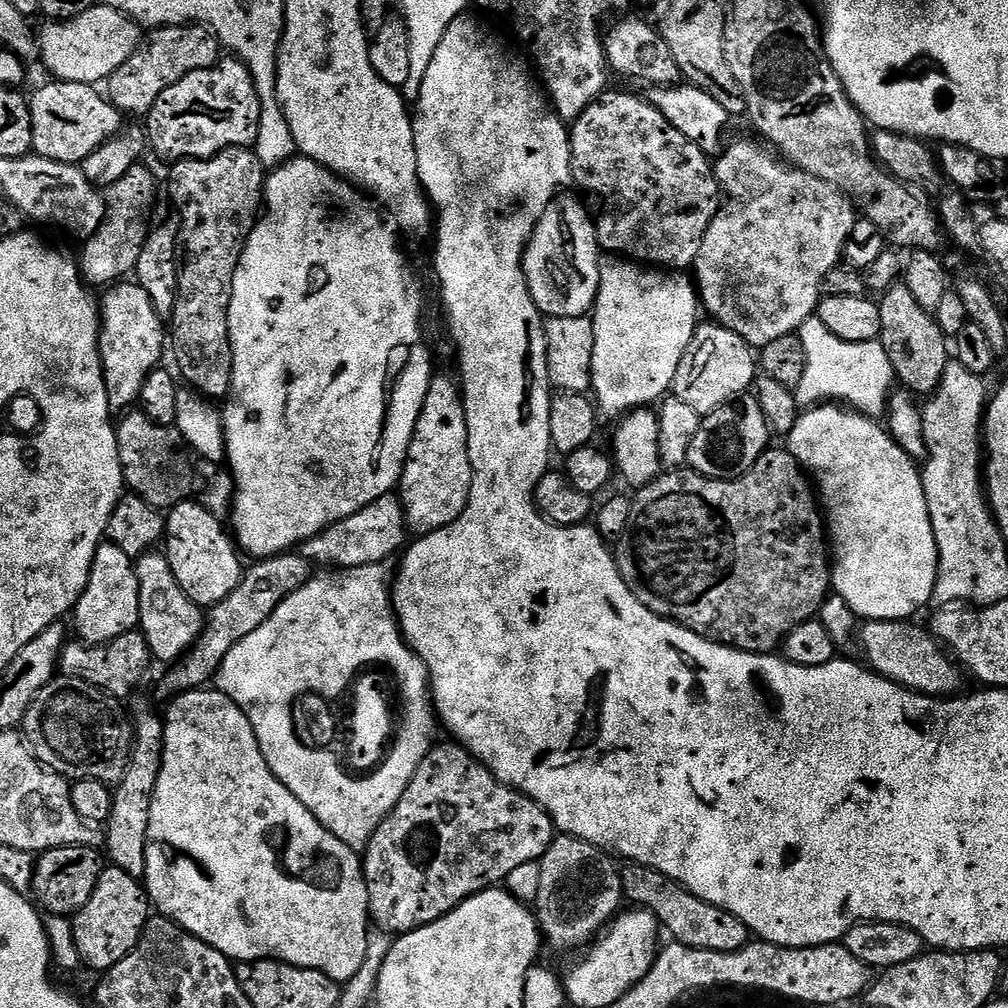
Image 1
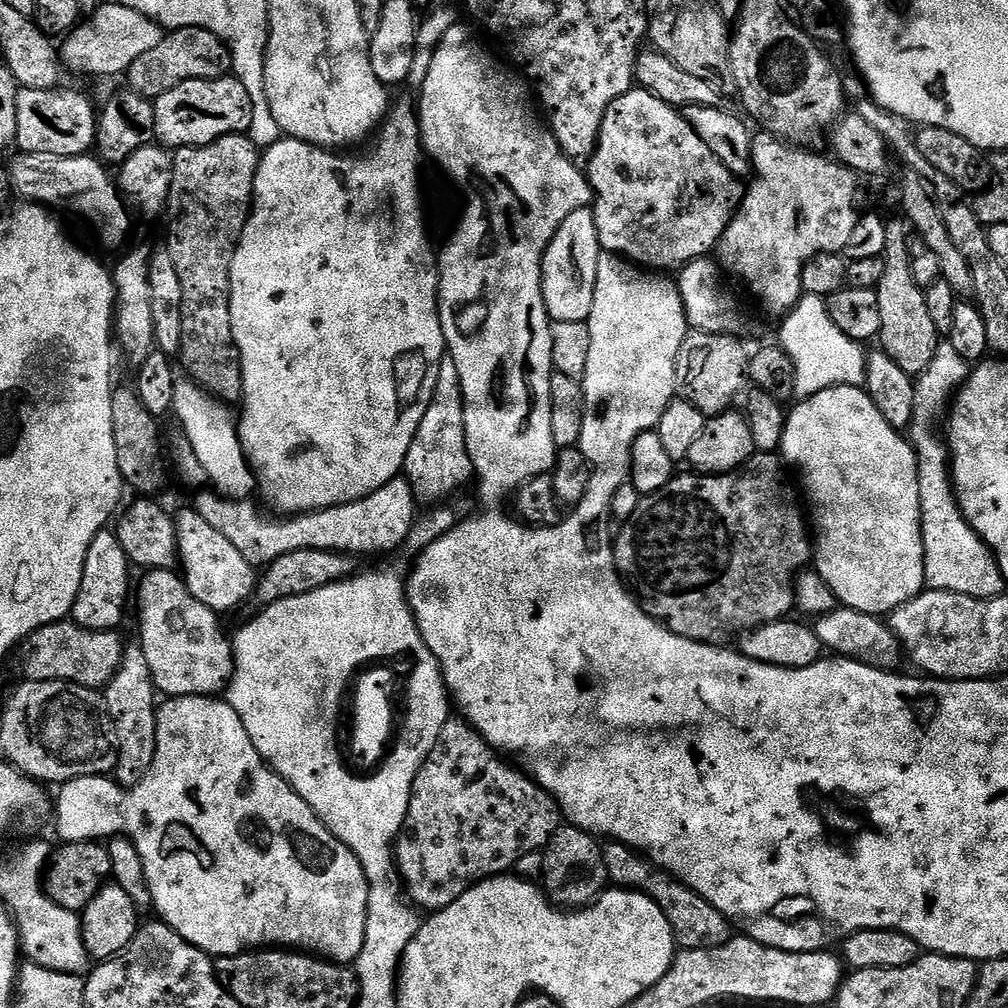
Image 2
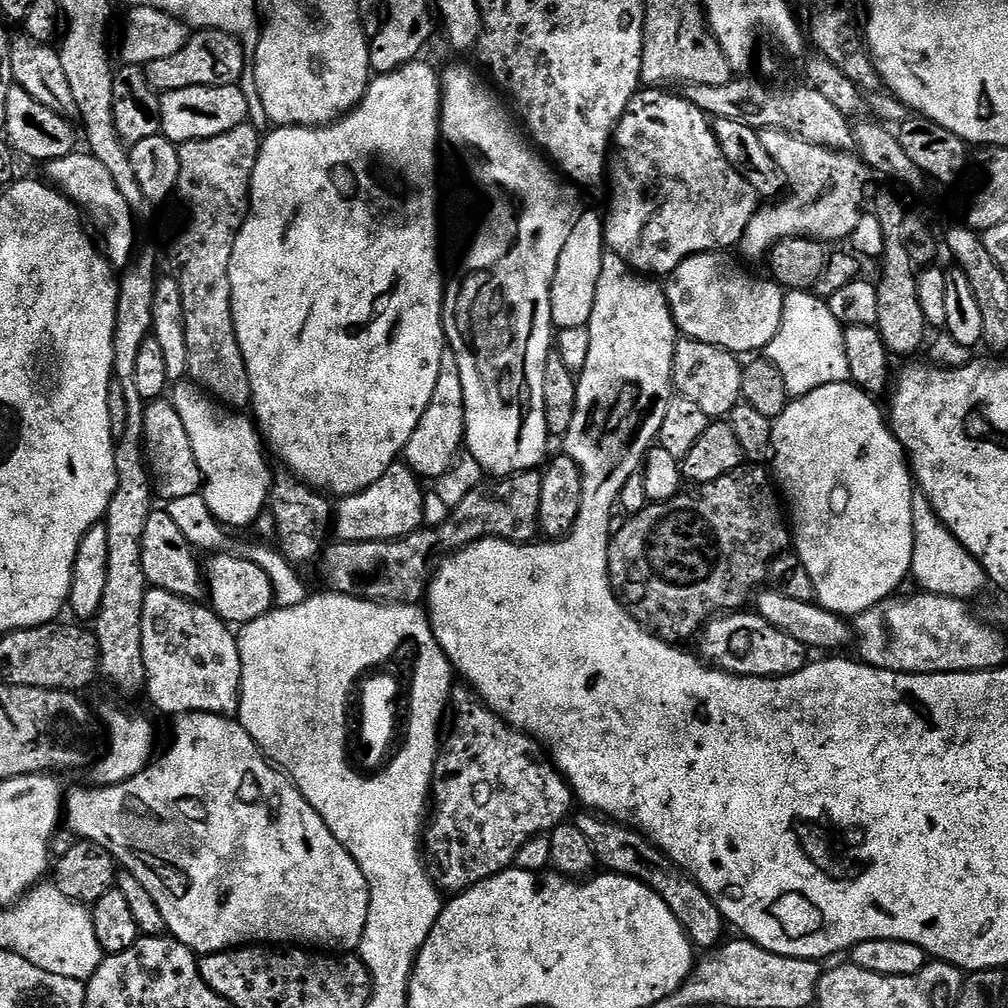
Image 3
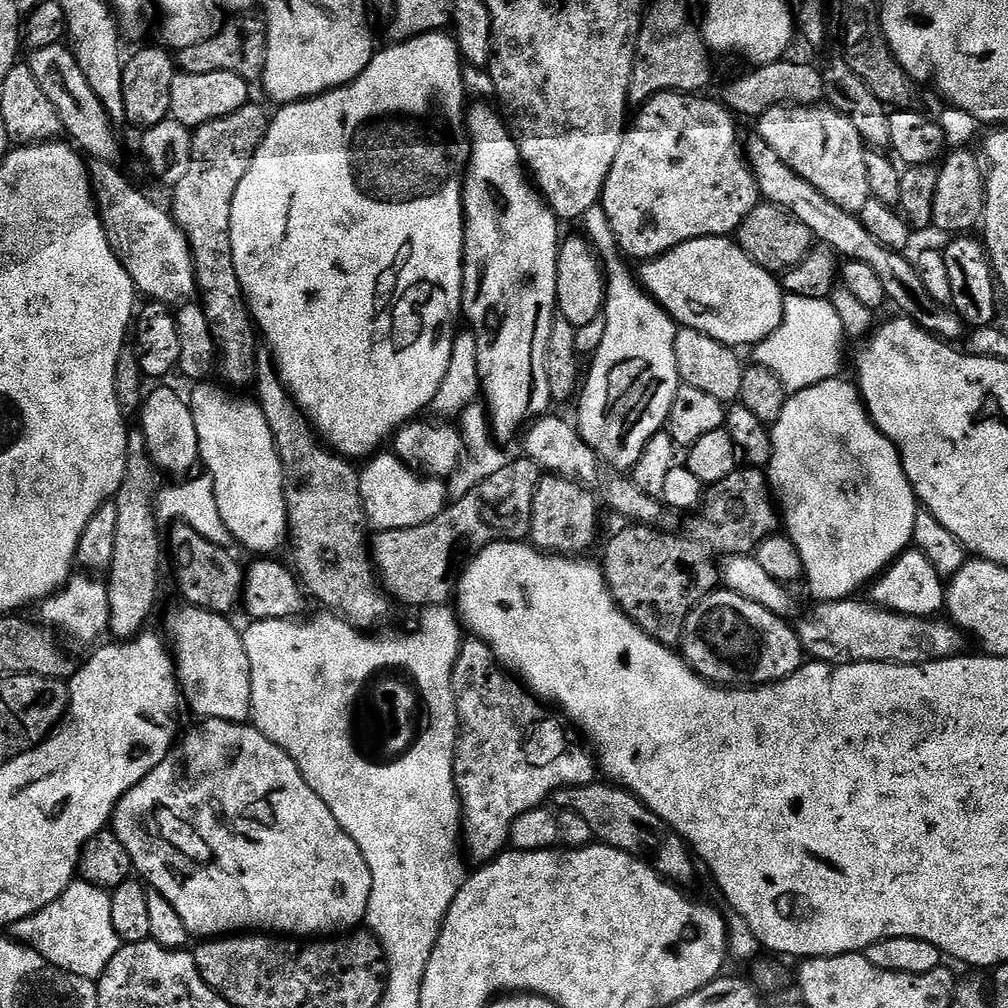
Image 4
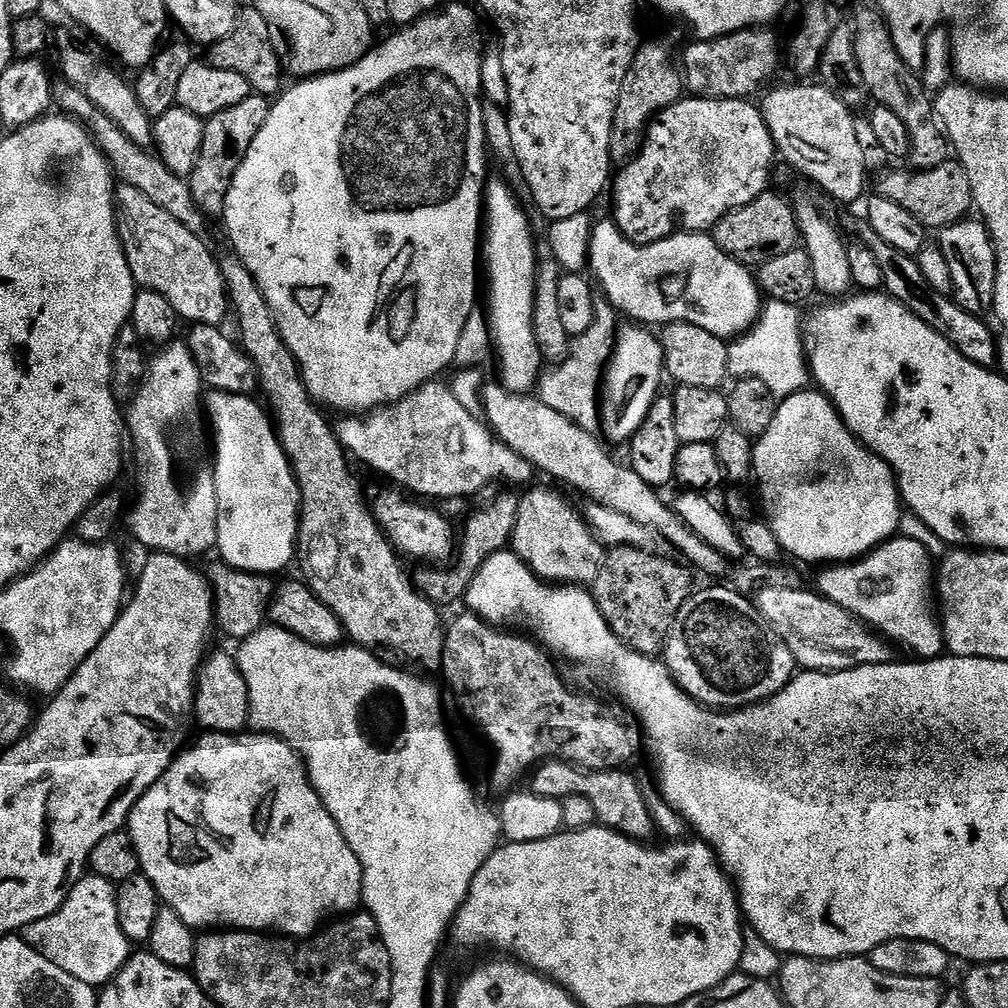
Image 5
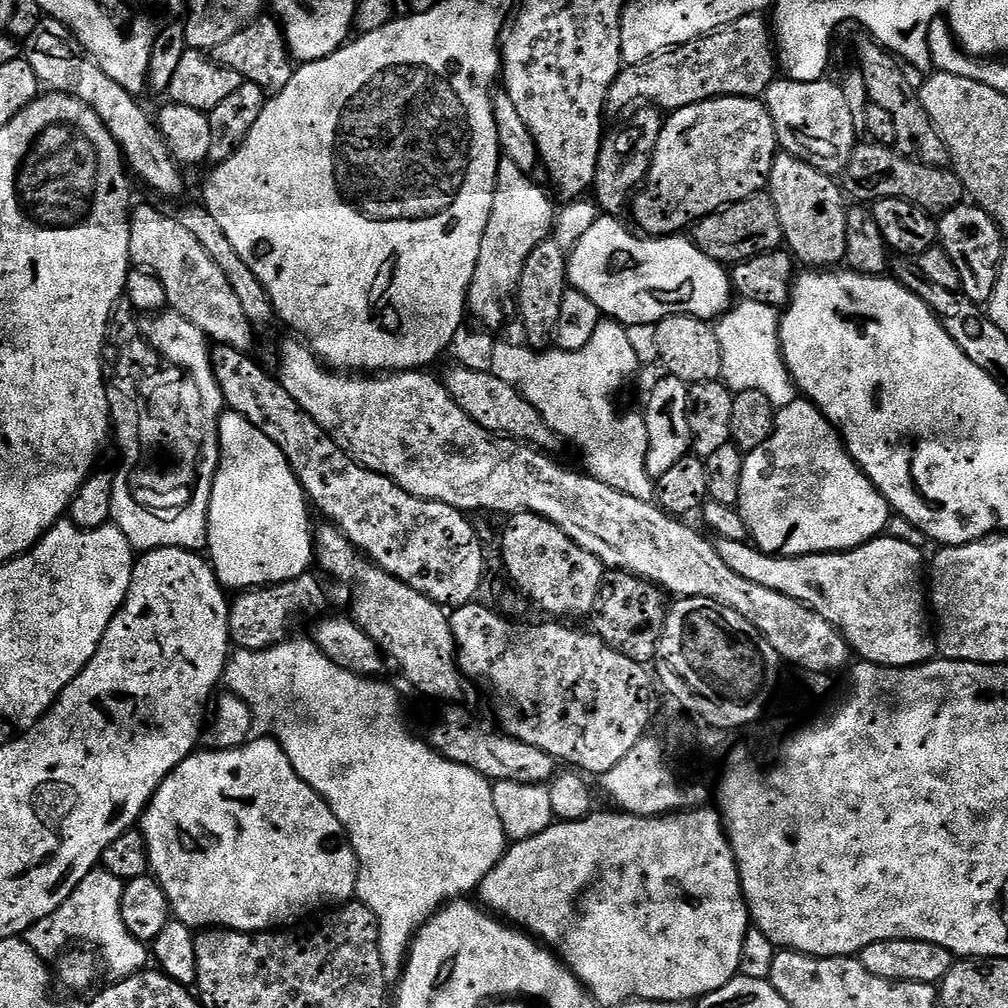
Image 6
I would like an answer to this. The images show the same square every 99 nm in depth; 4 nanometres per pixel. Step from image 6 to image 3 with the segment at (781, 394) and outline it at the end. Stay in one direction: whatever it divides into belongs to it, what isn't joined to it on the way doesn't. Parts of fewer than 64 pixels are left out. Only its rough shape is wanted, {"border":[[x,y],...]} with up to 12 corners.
{"border":[[792,290],[767,359],[789,397],[850,377],[845,325]]}

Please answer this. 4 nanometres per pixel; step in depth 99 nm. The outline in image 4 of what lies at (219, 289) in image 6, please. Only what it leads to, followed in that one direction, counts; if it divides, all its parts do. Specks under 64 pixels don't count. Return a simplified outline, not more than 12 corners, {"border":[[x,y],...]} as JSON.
{"border":[[92,160],[96,206],[137,293],[197,291],[184,232],[115,164]]}

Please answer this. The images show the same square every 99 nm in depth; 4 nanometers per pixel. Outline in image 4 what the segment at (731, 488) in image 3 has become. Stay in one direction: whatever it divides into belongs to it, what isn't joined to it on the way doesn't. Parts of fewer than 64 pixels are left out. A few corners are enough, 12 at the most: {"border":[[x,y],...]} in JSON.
{"border":[[767,475],[704,493],[705,545],[633,523],[609,542],[612,599],[659,644],[717,591],[708,560],[782,524]]}

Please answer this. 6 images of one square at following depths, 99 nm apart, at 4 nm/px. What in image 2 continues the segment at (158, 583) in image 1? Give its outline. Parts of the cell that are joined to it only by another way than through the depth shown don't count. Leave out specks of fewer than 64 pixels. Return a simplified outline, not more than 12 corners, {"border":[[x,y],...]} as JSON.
{"border":[[175,571],[140,580],[157,693],[219,697],[236,663],[221,617]]}

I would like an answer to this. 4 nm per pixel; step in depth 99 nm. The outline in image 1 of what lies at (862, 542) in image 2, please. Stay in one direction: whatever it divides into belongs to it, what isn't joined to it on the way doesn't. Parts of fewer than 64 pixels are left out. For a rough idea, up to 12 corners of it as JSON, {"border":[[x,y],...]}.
{"border":[[828,402],[786,447],[810,474],[832,586],[861,621],[933,603],[924,477]]}

